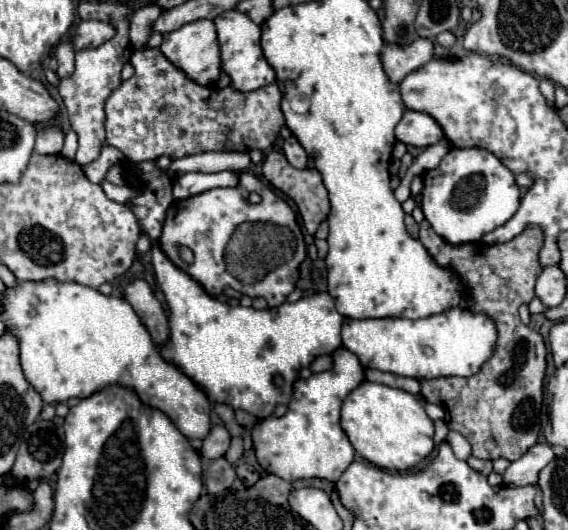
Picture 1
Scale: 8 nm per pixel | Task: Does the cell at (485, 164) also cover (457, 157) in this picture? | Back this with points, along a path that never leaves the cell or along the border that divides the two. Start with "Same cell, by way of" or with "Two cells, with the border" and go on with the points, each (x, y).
Same cell, by way of (471, 165)

